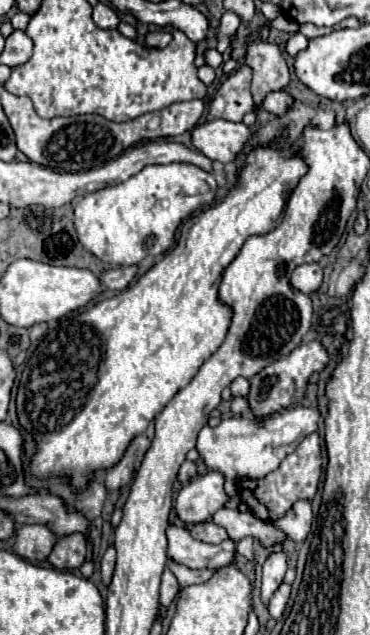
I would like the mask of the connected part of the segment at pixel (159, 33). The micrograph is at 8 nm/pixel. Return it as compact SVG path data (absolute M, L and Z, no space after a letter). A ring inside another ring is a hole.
M156 30L156 32L146 36L146 44L150 48L164 48L164 46L170 44L170 40L172 40L172 34L166 32L166 30Z

